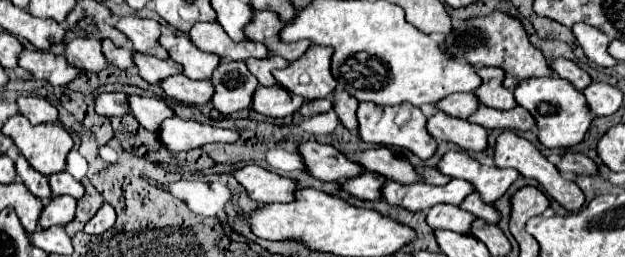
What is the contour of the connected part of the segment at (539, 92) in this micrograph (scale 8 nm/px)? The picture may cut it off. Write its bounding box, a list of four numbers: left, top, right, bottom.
[514,77,594,149]

